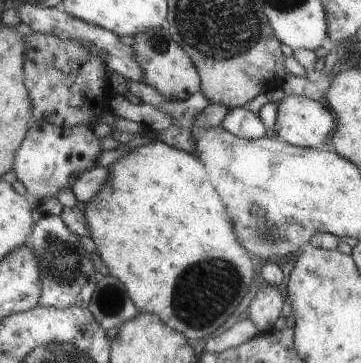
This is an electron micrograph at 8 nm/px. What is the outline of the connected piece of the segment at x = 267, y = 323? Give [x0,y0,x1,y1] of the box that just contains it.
[247,286,281,333]

